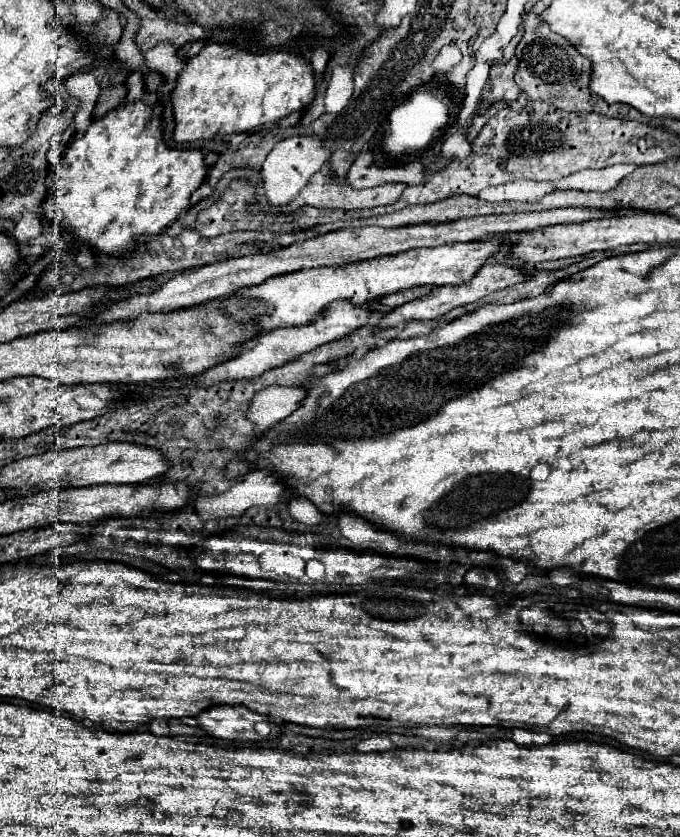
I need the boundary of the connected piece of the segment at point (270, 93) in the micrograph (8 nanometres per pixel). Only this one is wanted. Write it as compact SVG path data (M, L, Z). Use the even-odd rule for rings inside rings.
M206 43L200 53L186 61L182 73L178 75L176 87L172 91L172 113L174 113L174 141L194 143L198 139L224 139L234 133L252 133L264 123L276 123L294 111L306 109L316 95L314 71L308 61L284 53L250 53L236 45Z

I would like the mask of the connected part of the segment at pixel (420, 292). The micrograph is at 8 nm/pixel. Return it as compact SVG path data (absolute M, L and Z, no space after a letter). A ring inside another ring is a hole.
M428 285L428 287L412 287L412 289L402 289L402 291L396 291L396 293L390 293L390 295L382 297L382 299L380 299L380 303L382 303L384 307L394 309L394 307L400 307L400 305L404 305L404 303L412 301L412 299L418 299L418 297L428 295L428 293L430 293L430 289L432 289L430 285Z

